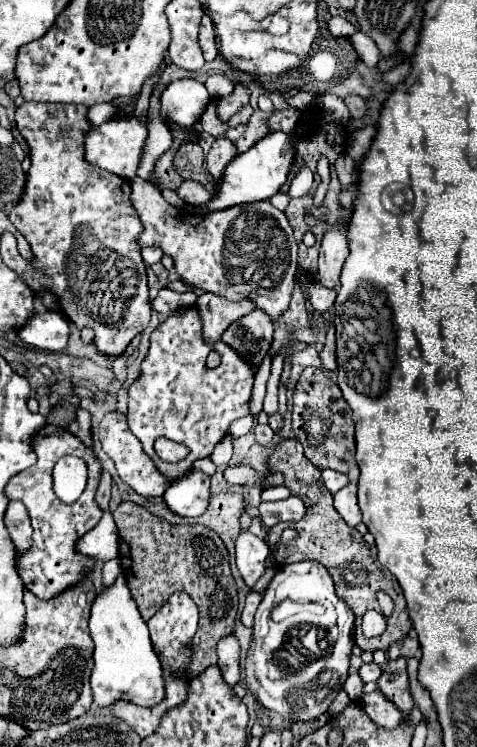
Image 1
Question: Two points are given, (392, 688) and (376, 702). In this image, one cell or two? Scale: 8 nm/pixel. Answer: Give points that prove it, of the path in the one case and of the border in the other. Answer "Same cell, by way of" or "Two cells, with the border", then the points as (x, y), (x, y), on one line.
Two cells, with the border (378, 688), (380, 688), (380, 691), (386, 697), (388, 697), (388, 699), (392, 701), (392, 703), (406, 717)

